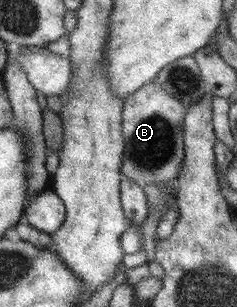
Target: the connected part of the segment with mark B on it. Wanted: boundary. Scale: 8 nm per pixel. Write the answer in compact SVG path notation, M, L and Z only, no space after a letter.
M156 79L124 100L121 168L124 177L135 180L142 188L150 183L176 182L185 159L183 119L187 110L180 99L164 92Z

